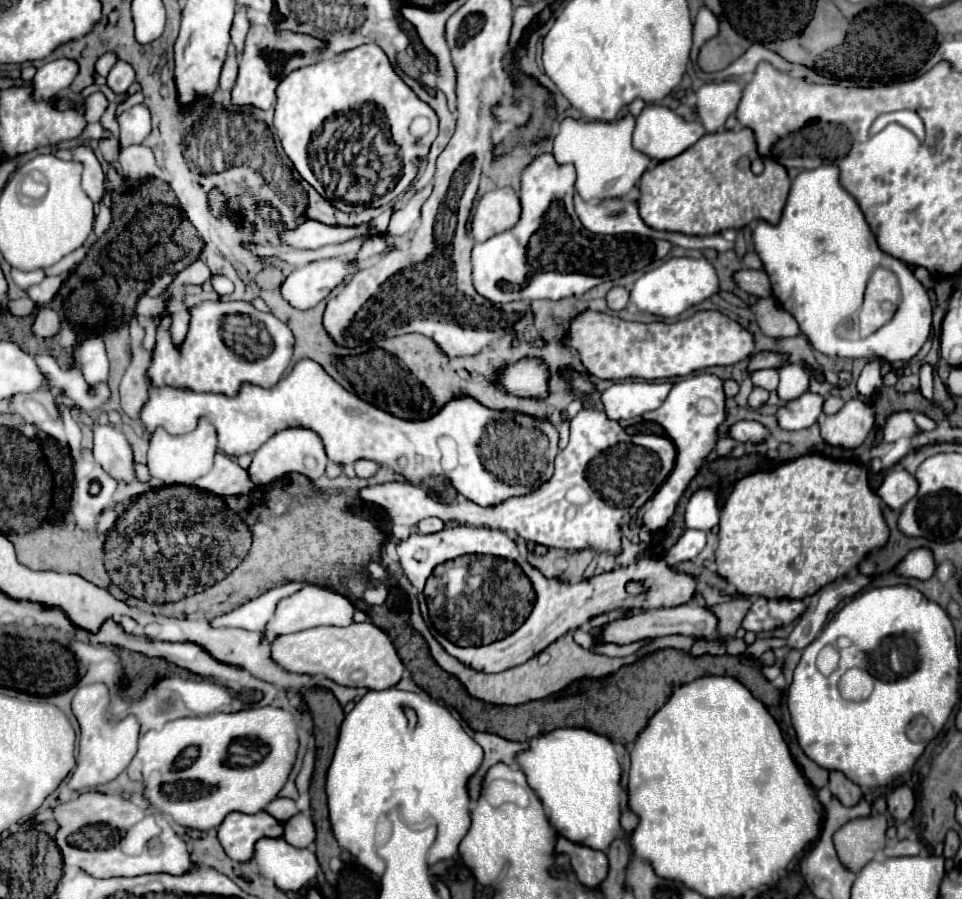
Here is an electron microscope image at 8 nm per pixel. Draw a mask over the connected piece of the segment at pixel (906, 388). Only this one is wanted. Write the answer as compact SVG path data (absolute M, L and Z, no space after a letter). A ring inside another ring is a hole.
M917 375L902 376L895 385L898 392L906 393L919 388L919 377Z

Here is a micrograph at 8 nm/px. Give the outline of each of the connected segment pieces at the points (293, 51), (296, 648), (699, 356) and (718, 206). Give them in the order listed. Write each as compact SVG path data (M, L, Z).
M250 26L250 32L244 44L244 52L240 58L238 80L232 88L232 104L234 106L254 106L260 110L272 108L276 102L276 86L280 82L280 76L286 76L296 68L312 64L314 54L320 48L322 48L322 42L306 34L274 32L272 26Z
M372 622L350 624L346 628L318 626L298 634L274 638L272 658L288 672L326 676L342 686L362 686L370 690L392 688L400 678L404 664L400 662L390 638Z
M584 310L572 318L570 330L562 338L562 346L568 350L576 350L584 368L600 380L624 380L624 378L656 380L656 378L688 376L690 372L700 370L700 368L728 366L728 364L736 364L740 360L746 360L752 356L754 338L752 338L752 332L748 332L736 320L730 320L728 316L724 316L718 310L696 312L692 318L672 322L672 324L666 324L666 322L652 322L652 324L626 322L626 320L616 318L616 316L608 316L604 312Z
M750 128L702 136L682 154L662 160L652 170L646 170L640 180L642 198L638 202L644 222L656 230L694 236L718 234L728 228L744 228L754 220L778 224L790 190L790 176L786 168L766 158L764 172L754 176L750 168L740 168L740 154L748 160L758 158L754 132Z

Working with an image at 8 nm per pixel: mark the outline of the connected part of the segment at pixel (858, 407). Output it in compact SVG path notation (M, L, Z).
M860 398L848 400L838 414L824 416L820 432L824 442L854 450L858 448L874 426L874 408Z

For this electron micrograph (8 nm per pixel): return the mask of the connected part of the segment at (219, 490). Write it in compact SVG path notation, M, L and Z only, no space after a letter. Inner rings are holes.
M222 452L216 454L212 470L196 480L196 486L216 496L246 496L256 488L248 472Z

